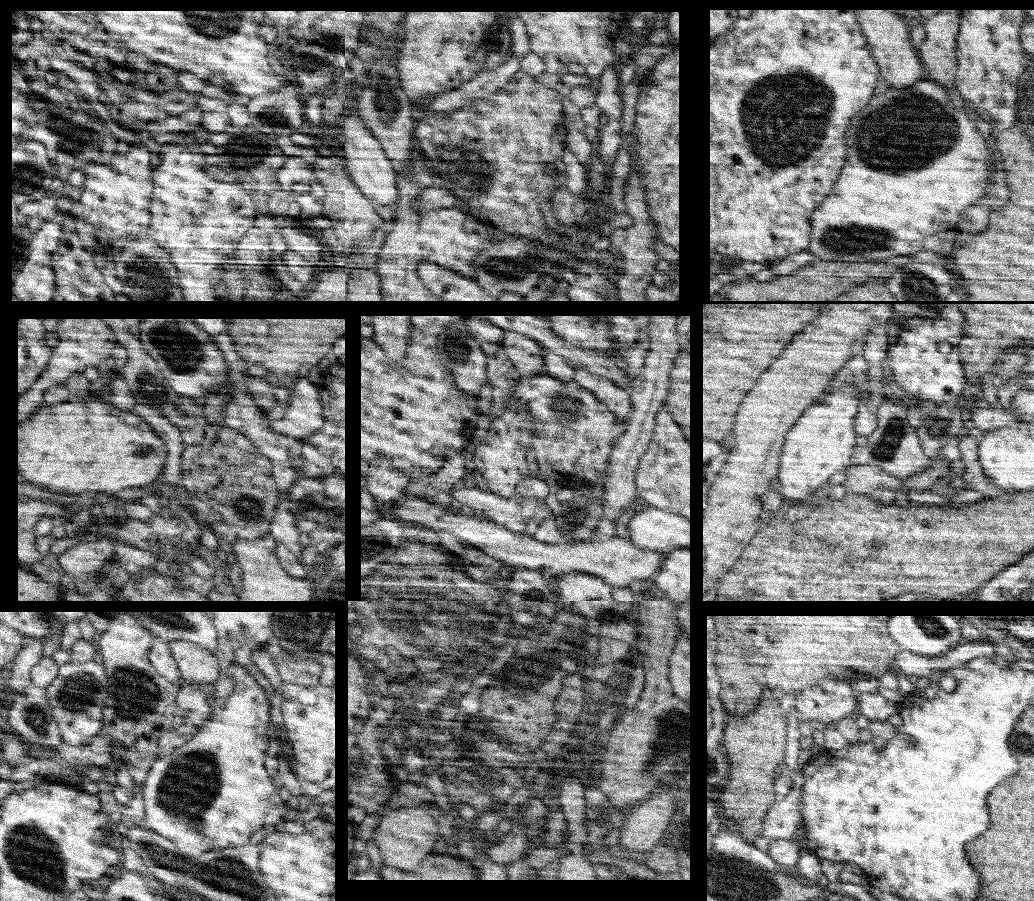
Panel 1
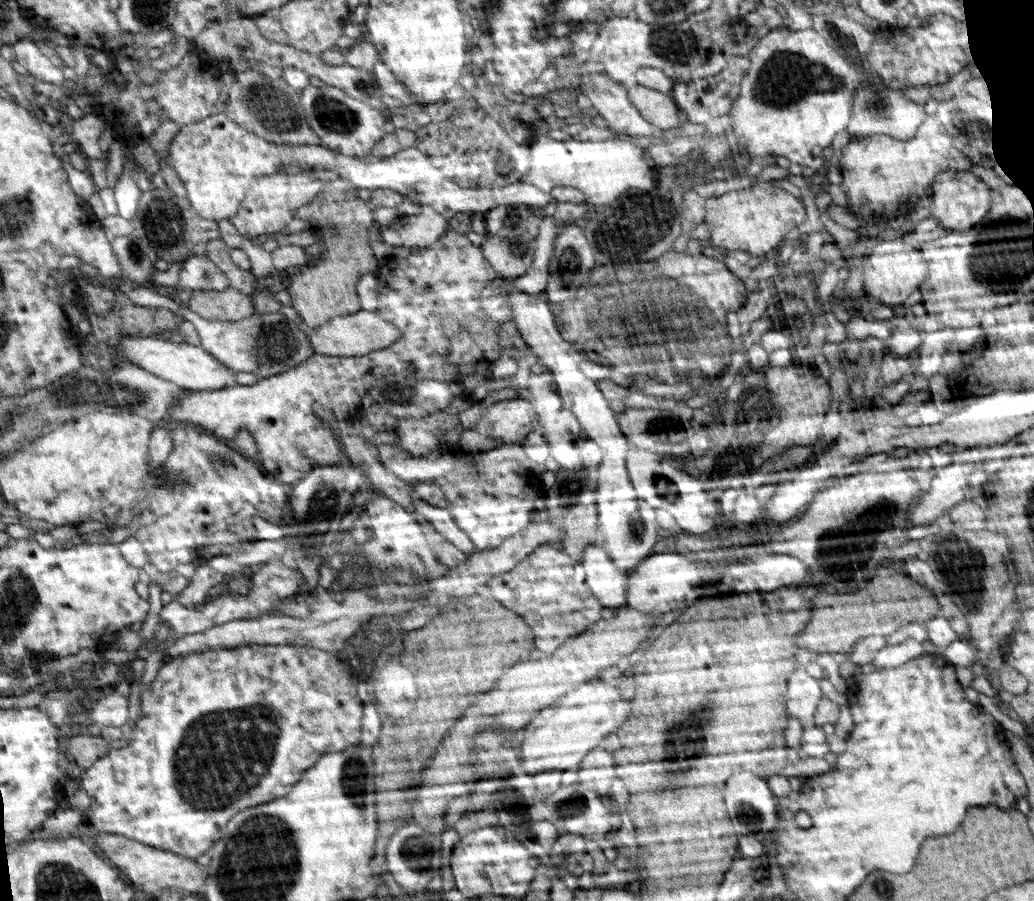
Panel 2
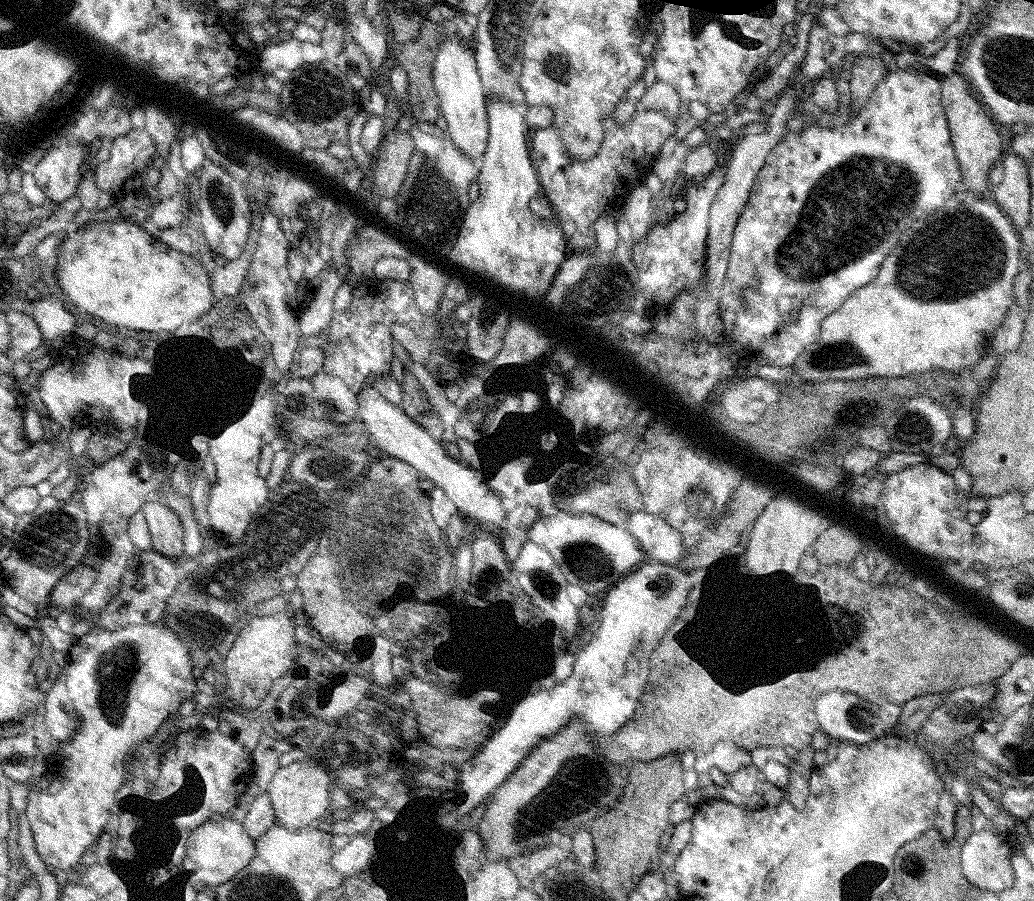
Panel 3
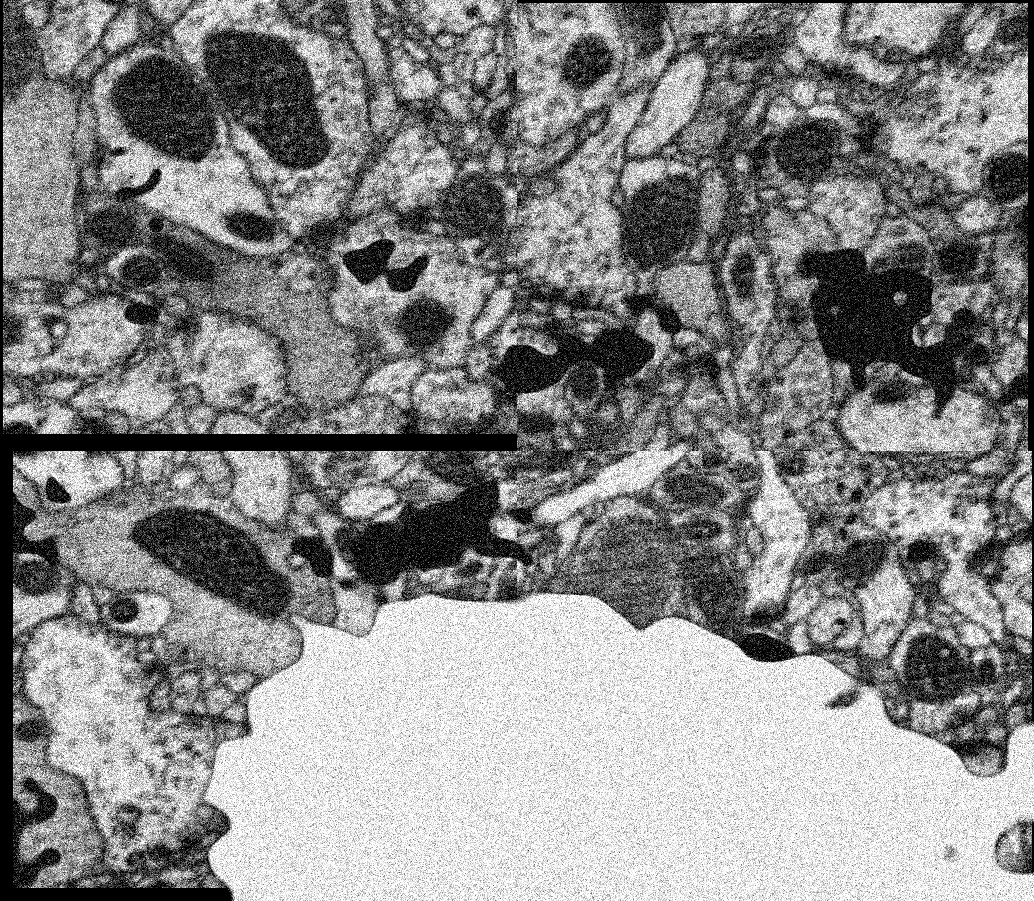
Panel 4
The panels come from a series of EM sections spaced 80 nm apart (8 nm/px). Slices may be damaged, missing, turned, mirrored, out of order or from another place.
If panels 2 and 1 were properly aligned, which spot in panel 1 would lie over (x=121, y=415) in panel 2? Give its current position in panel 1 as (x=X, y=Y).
(x=401, y=80)

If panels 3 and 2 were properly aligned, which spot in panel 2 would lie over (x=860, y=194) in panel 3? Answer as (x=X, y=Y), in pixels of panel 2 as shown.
(x=207, y=763)

